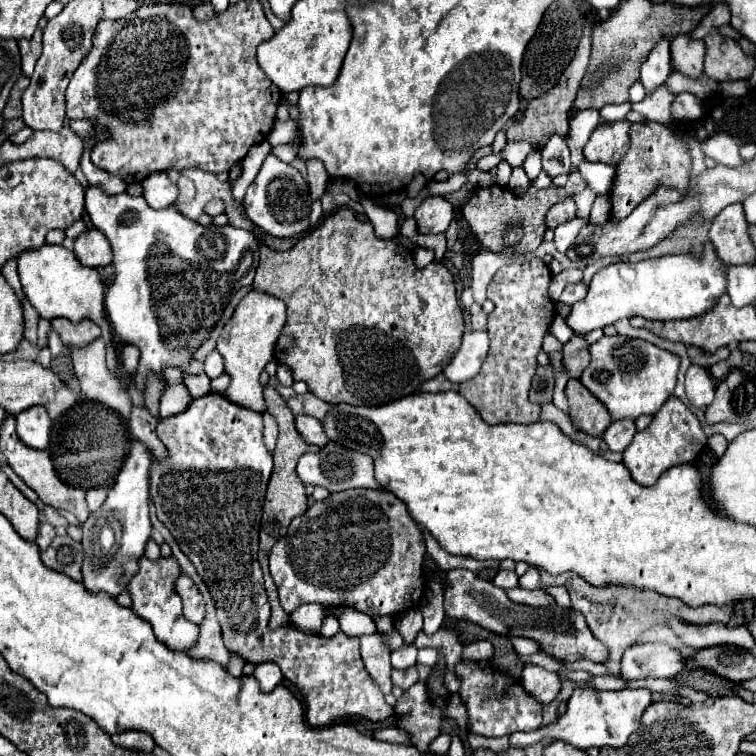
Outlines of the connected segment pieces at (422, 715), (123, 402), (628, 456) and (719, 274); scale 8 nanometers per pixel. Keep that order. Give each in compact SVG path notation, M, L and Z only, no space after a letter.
M417 682L413 688L403 692L395 704L395 716L407 716L399 720L399 728L411 734L413 746L421 752L429 752L427 744L439 736L443 710L429 700L427 686L423 682Z
M103 338L99 340L93 340L93 344L87 344L85 348L71 348L67 346L69 352L71 352L71 360L73 360L73 368L75 368L75 374L77 374L77 380L79 380L79 386L83 390L83 396L91 398L91 400L97 400L113 410L117 410L123 418L129 418L129 412L131 412L131 400L129 400L129 394L127 390L119 384L117 376L107 368L105 364L105 342Z
M671 396L653 416L651 424L635 434L633 442L623 452L623 464L627 464L633 480L637 480L643 486L653 486L667 468L691 462L701 452L703 446L705 434L701 430L697 416L677 396Z
M705 242L703 256L675 254L651 258L645 262L617 262L599 270L589 282L589 292L581 302L573 304L567 324L575 334L585 334L597 328L605 328L621 318L643 316L649 320L685 320L703 316L715 308L717 300L727 292L725 270L729 266L717 256L717 250Z

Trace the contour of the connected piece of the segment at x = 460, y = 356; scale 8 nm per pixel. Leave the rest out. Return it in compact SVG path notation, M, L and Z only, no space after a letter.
M479 330L465 332L461 348L455 352L451 362L443 370L445 378L451 382L457 382L457 384L471 380L479 372L485 356L487 356L487 350L489 350L487 332L479 332Z

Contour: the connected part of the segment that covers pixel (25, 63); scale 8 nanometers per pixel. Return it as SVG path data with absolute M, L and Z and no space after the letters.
M37 28L37 32L33 34L31 40L19 40L19 50L21 50L21 68L23 68L23 74L25 76L31 76L33 74L33 68L35 68L35 62L39 60L41 56L41 36L43 32Z

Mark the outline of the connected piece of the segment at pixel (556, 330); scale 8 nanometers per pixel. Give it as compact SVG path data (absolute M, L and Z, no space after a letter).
M556 316L549 327L549 331L553 334L563 345L566 344L574 335L573 330L560 317Z

